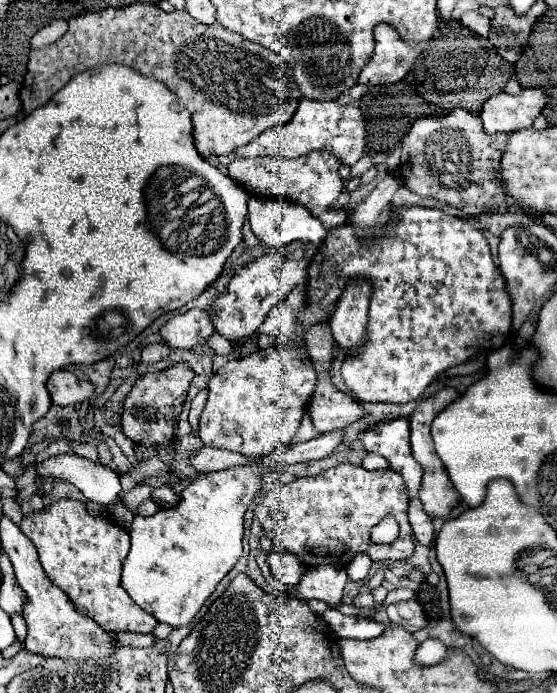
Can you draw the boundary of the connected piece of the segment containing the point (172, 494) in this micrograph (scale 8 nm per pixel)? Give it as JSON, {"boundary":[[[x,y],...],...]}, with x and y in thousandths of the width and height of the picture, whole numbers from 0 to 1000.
{"boundary":[[[284,701],[284,704],[273,710],[273,722],[276,722],[287,733],[305,733],[305,730],[316,730],[316,724],[323,724],[316,707],[305,704],[305,701]]]}

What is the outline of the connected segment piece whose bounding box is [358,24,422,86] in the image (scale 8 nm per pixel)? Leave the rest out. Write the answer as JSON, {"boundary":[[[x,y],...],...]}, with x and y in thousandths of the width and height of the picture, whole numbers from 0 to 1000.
{"boundary":[[[679,35],[671,40],[675,72],[668,87],[646,104],[646,121],[707,121],[718,118],[743,95],[758,75],[758,63],[732,63],[718,46],[697,35]]]}

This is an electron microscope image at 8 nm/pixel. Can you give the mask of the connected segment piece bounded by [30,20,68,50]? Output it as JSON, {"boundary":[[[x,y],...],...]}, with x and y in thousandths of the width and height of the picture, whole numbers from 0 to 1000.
{"boundary":[[[97,29],[93,35],[79,38],[75,43],[68,43],[57,58],[54,58],[54,72],[72,72],[72,69],[83,69],[90,63],[97,63],[104,55],[111,55],[122,43],[122,35],[118,29]]]}

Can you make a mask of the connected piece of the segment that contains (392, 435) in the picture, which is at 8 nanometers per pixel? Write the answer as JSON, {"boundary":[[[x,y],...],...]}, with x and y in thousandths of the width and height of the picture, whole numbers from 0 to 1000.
{"boundary":[[[718,600],[707,606],[675,609],[671,615],[650,620],[643,626],[643,635],[661,655],[689,658],[700,667],[704,678],[722,684],[736,719],[750,716],[761,678],[736,652],[732,603]]]}

